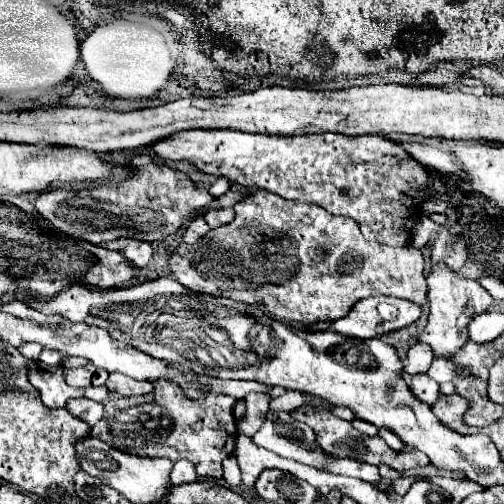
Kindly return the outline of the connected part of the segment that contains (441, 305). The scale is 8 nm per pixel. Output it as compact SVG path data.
M438 264L428 274L428 302L430 302L430 314L428 324L424 332L420 334L420 342L430 344L434 350L434 356L438 358L452 358L456 352L460 352L468 338L468 324L476 314L488 312L494 308L492 294L480 286L476 280L464 280L458 278L452 270L448 270L444 264Z

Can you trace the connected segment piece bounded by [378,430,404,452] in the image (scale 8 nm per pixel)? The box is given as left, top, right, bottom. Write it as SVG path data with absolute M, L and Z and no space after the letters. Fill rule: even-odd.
M380 430L380 432L378 432L378 436L380 436L380 438L382 438L382 440L384 440L384 442L394 450L394 452L400 452L400 450L404 448L404 444L400 442L400 438L398 438L396 434L388 432L388 430Z

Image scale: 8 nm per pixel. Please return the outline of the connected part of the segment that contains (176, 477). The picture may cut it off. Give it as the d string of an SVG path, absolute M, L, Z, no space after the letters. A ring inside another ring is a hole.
M180 460L174 464L172 472L170 472L170 484L178 486L178 484L188 484L196 480L196 472L192 468L192 464L188 460Z

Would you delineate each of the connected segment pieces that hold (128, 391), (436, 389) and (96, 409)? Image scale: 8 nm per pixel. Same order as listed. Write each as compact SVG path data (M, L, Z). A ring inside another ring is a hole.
M117 372L109 374L105 386L109 391L115 392L124 397L144 395L152 392L153 390L151 383L147 381L134 380L124 374ZM112 380L116 380L116 382L112 384Z
M414 374L410 380L410 388L416 398L420 398L428 404L434 404L436 398L440 396L440 384L434 382L428 374Z
M82 396L82 398L72 398L72 400L68 400L66 410L68 410L72 416L84 420L84 422L90 424L90 426L94 426L94 424L100 420L100 416L102 416L102 404L90 400L90 398L84 398L84 396Z

